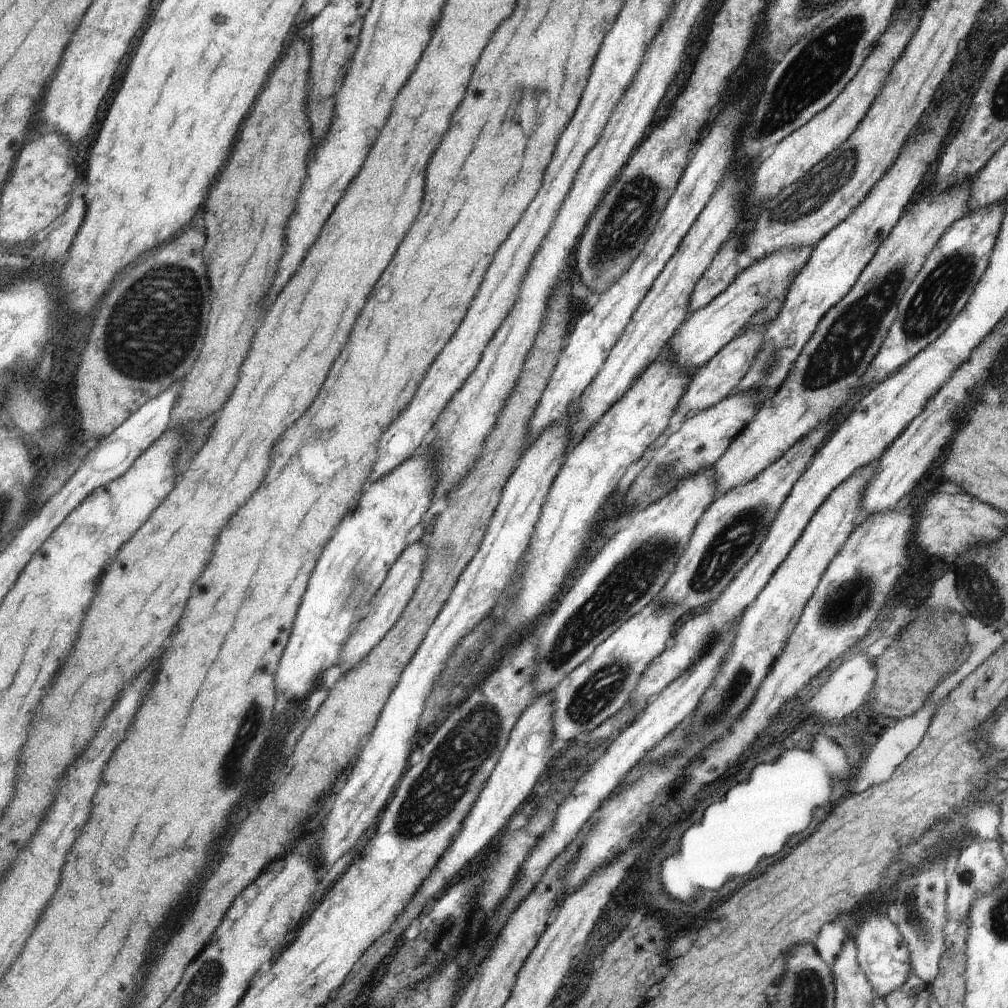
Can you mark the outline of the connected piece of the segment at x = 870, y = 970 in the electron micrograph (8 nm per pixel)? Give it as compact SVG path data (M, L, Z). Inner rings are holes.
M865 912L861 918L861 924L857 926L855 934L851 934L851 937L855 943L857 964L875 995L883 998L889 992L897 990L907 980L910 969L907 944L901 938L896 924L891 922L887 915Z

